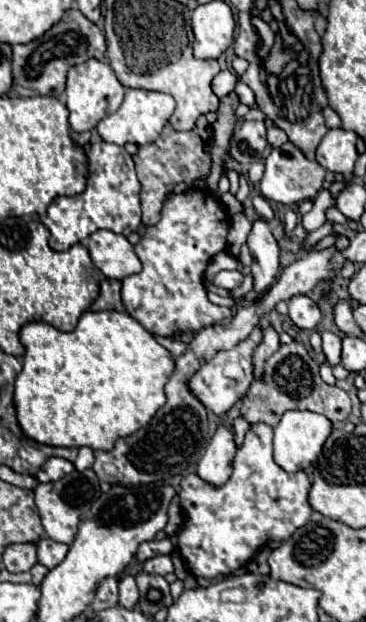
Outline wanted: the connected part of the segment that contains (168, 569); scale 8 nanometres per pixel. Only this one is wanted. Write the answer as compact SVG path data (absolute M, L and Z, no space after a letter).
M157 555L147 563L143 563L143 571L155 573L155 575L167 575L167 573L173 573L173 561L169 555Z

